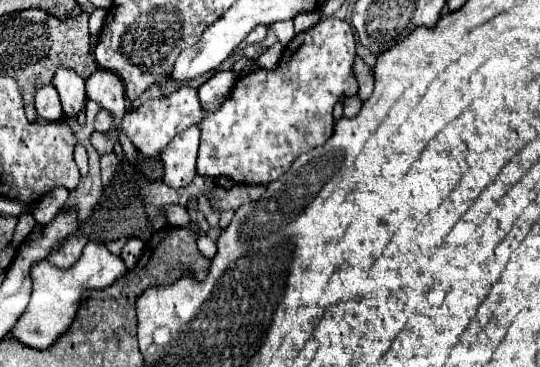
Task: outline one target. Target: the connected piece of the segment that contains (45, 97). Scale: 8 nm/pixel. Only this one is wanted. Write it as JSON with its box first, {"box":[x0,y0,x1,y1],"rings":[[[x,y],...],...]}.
{"box":[35,84,63,122],"rings":[[[51,84],[41,88],[41,90],[37,90],[35,108],[37,108],[39,118],[43,118],[47,122],[55,122],[55,120],[59,120],[63,116],[59,94],[57,94],[57,90]]]}

